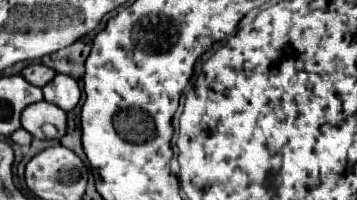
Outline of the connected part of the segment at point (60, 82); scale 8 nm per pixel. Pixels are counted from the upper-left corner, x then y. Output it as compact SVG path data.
M59 73L55 75L53 81L49 81L43 87L43 95L45 95L45 101L61 107L63 111L71 111L81 97L81 89L73 77Z

